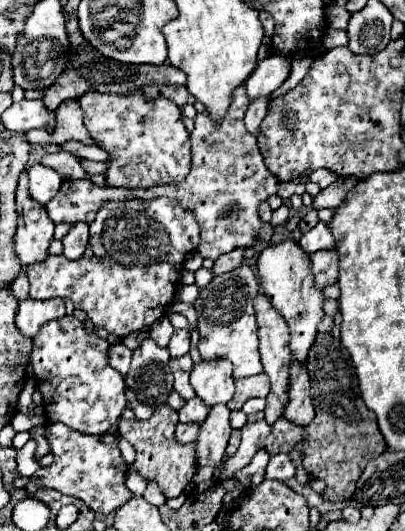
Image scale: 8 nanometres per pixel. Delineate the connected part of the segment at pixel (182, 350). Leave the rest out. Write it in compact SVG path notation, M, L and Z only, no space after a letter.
M175 330L171 342L169 342L169 352L173 358L185 356L189 352L189 342L191 342L191 334L189 330Z

